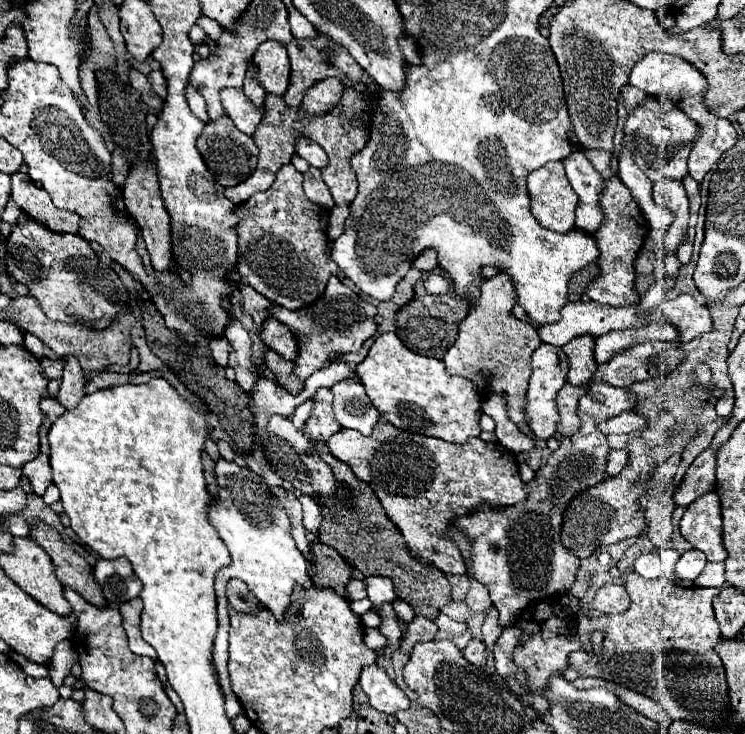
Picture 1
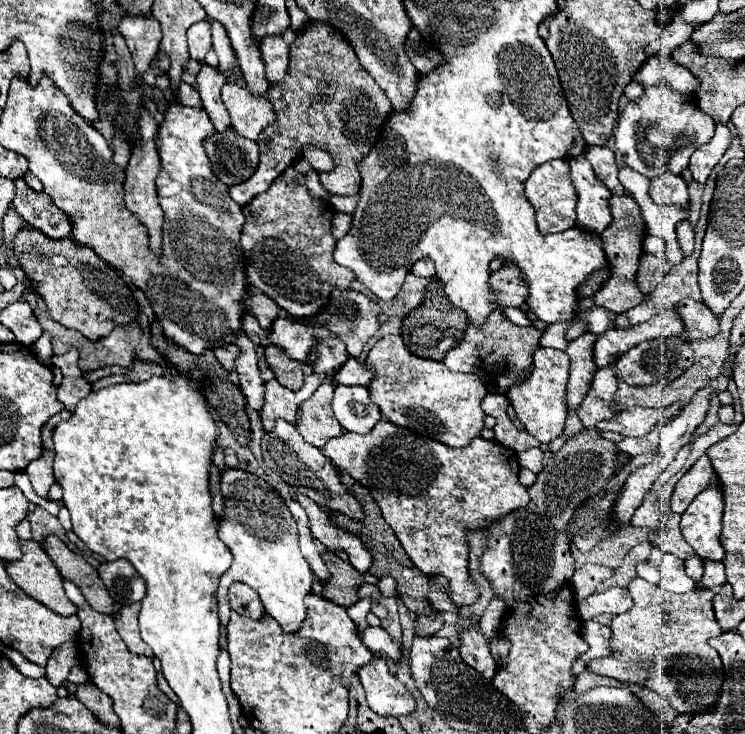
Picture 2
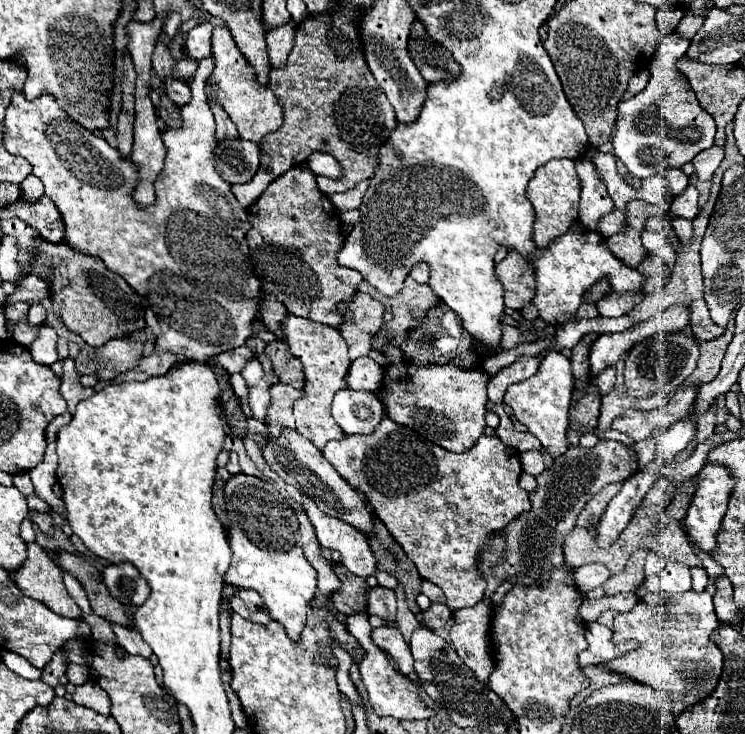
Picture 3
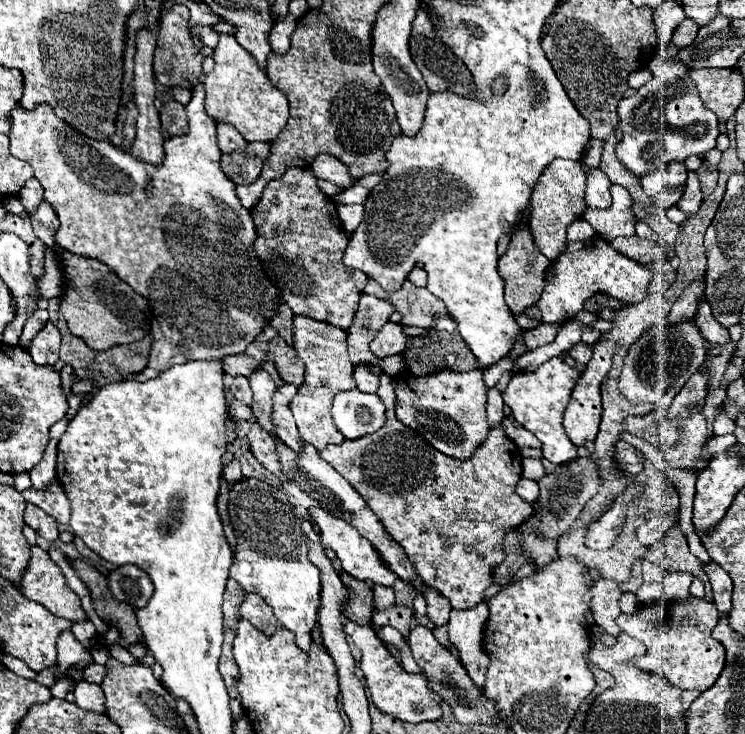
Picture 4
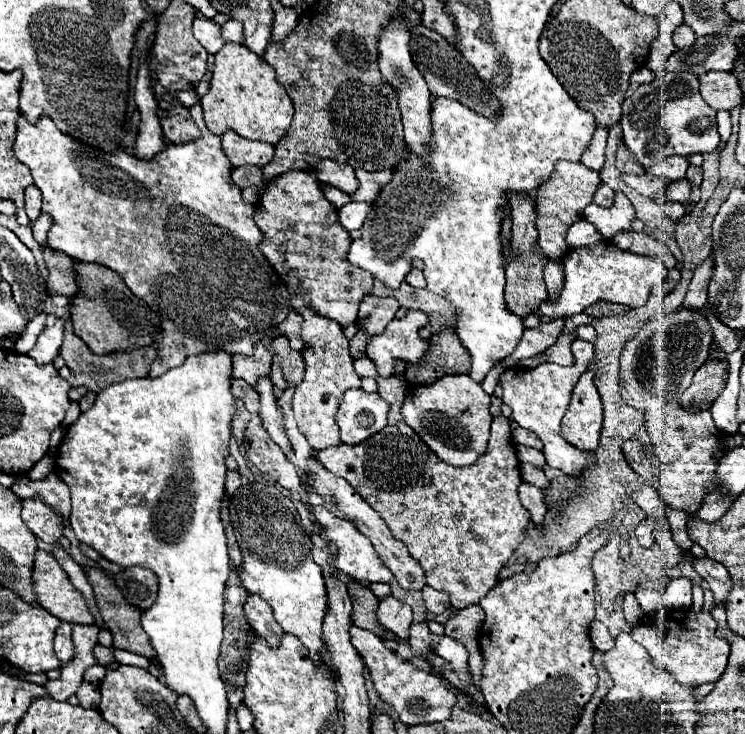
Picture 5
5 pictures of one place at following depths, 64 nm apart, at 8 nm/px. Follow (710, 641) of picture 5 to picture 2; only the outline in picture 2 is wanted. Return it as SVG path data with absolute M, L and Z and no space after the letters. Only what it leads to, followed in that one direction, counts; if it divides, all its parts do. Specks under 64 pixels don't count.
M632 578L628 584L628 590L634 600L634 606L628 612L614 616L610 622L612 636L608 644L610 644L612 654L606 658L590 660L586 664L586 670L600 676L614 678L624 684L638 684L642 688L648 688L660 694L664 700L668 700L668 704L672 706L672 710L676 710L676 714L696 716L696 714L704 714L716 708L716 698L720 698L720 688L724 682L720 656L708 644L710 638L716 638L722 632L712 610L712 598L716 594L708 588L694 588L686 594L672 594L664 590L662 586L646 582L642 578Z

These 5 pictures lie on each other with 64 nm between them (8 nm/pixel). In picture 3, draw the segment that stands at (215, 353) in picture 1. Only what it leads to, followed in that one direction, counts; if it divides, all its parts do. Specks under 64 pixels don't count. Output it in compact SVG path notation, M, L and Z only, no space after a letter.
M240 346L240 348L234 348L232 352L224 352L224 354L216 356L216 360L218 360L220 366L224 366L230 374L234 374L234 372L240 372L240 370L242 370L244 362L246 362L250 356L254 356L252 350L250 350L248 346Z

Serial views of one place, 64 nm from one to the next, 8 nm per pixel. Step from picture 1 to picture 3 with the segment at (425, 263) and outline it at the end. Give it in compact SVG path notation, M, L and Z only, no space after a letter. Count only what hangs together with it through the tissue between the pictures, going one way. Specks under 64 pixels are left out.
M418 262L418 264L410 270L410 276L412 276L416 282L428 282L428 280L430 280L430 268L428 268L428 264Z

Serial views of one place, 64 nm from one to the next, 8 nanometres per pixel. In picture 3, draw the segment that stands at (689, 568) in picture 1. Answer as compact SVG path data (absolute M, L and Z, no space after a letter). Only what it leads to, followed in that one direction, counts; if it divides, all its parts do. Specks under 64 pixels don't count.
M692 566L692 568L690 568L690 574L692 574L692 590L702 592L702 590L706 588L706 584L708 584L708 576L706 576L704 568Z

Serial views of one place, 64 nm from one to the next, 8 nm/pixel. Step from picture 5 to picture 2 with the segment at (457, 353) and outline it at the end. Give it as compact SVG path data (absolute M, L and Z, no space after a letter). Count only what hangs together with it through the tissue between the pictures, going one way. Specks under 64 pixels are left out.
M432 292L432 296L428 296L428 304L424 300L424 304L416 312L412 312L412 316L404 316L400 336L412 354L430 360L444 360L446 352L460 342L466 324L468 318L464 316L464 312L460 312L460 308L454 308L454 304L450 304L446 294Z

